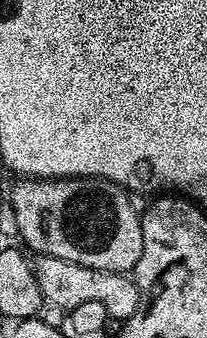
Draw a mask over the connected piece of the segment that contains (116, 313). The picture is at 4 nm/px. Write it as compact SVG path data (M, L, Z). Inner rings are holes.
M44 254L38 255L36 259L32 261L31 267L34 278L39 282L41 295L48 303L50 300L55 307L61 308L60 310L80 306L83 302L99 302L102 306L107 306L107 314L110 318L117 322L124 322L131 319L142 307L141 291L124 272L95 270Z

